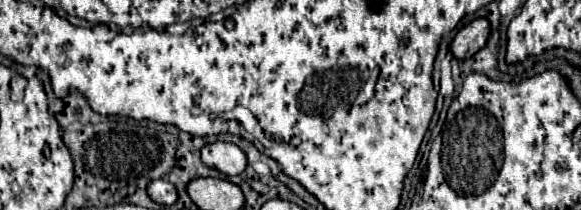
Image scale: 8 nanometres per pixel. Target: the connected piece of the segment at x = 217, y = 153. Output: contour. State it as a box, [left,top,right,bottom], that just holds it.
[201,141,247,175]

